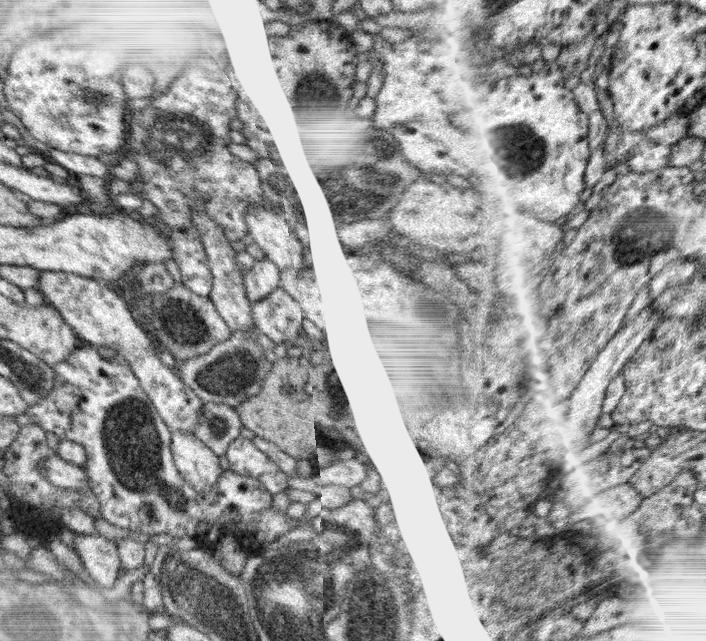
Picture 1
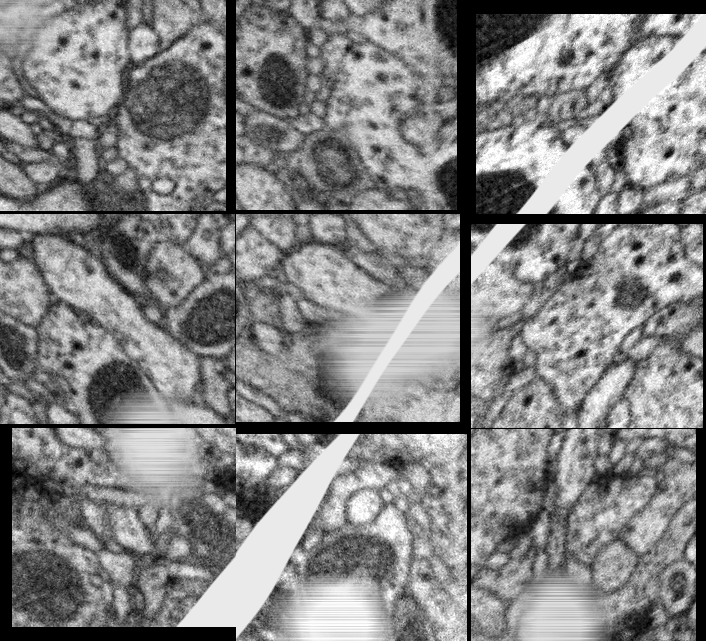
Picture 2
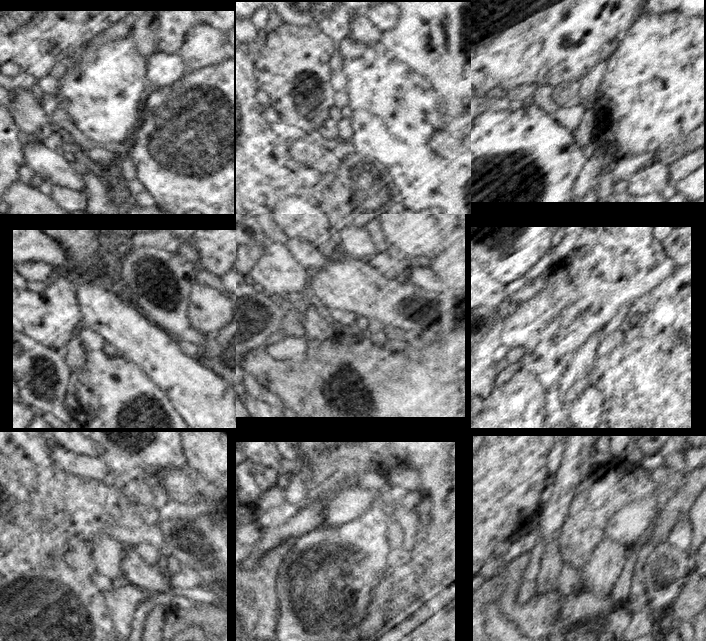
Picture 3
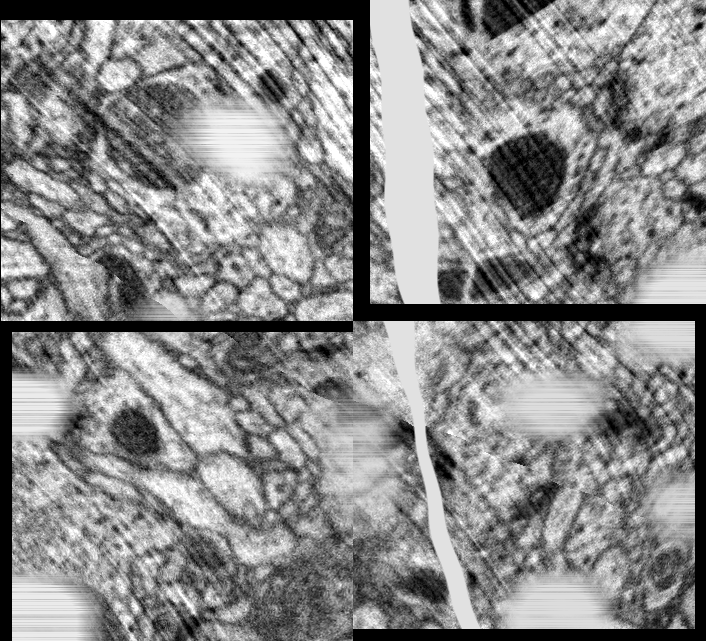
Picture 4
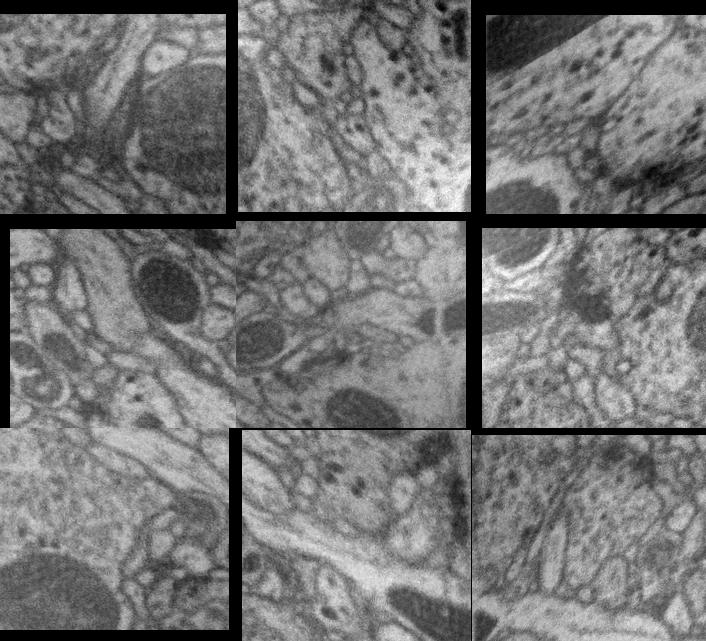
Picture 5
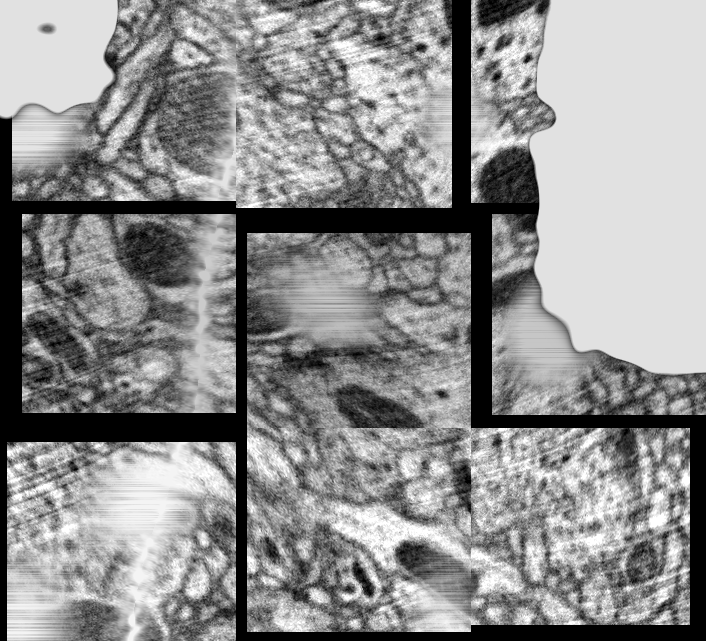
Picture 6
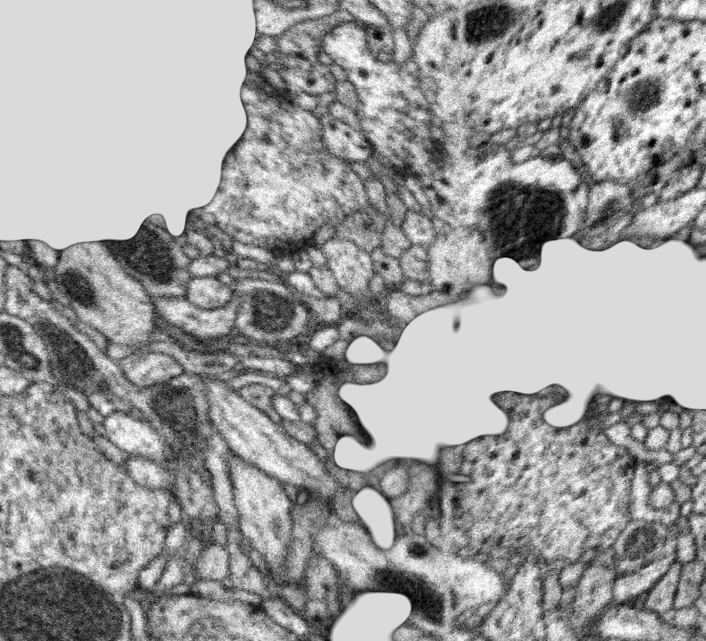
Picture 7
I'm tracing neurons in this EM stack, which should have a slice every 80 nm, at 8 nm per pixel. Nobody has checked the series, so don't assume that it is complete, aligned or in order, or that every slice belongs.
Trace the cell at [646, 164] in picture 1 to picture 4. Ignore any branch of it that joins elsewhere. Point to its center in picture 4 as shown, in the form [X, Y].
[663, 159]

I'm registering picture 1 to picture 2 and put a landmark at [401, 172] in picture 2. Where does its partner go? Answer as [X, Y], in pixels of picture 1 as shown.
[454, 161]

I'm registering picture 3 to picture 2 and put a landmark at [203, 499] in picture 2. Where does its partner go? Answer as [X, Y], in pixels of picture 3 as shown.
[197, 530]

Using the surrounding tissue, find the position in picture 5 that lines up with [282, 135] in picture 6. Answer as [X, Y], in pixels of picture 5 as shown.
[307, 140]

